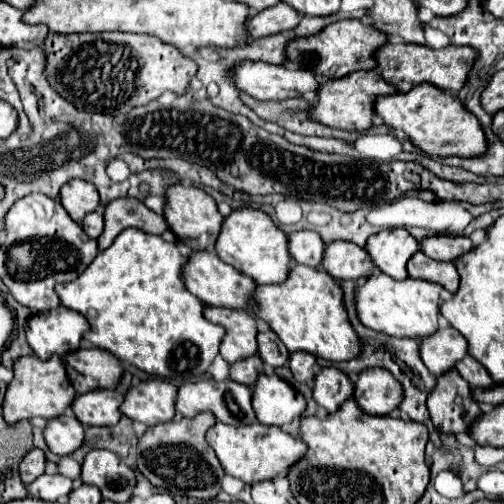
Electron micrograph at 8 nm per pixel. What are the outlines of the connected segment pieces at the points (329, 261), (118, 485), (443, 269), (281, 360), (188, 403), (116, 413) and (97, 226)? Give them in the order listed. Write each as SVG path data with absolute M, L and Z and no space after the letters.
M332 241L324 249L322 267L338 281L358 281L372 273L372 259L366 255L364 249L350 241Z
M92 449L84 457L82 481L100 487L102 499L114 503L128 503L136 485L134 469L128 467L116 453L106 449Z
M416 251L410 257L406 269L408 269L408 277L424 279L424 281L430 281L430 283L438 283L450 293L454 293L458 289L458 285L460 285L458 271L456 271L456 267L452 263L428 259L428 257L424 257L422 251Z
M266 331L266 333L258 333L258 355L262 357L264 363L268 363L270 367L282 367L288 363L288 349L284 347L284 343L280 343L278 335L274 331Z
M206 379L206 381L196 381L196 383L184 383L178 387L178 395L176 395L176 411L182 413L184 417L192 417L198 415L202 411L210 411L214 413L214 417L222 423L228 425L250 425L256 421L252 405L250 405L250 389L226 379L226 381L214 381L214 379Z
M96 389L84 395L78 395L72 401L70 409L82 425L106 427L106 425L116 425L118 419L122 417L120 415L122 401L124 401L124 395L116 393L114 389Z
M92 211L90 215L86 215L82 219L82 229L88 237L92 239L98 239L100 237L100 231L104 231L104 217L102 217L102 211Z

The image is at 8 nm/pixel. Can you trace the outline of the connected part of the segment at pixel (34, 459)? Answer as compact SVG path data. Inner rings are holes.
M30 449L20 461L20 479L22 483L32 483L46 469L46 457L40 449Z

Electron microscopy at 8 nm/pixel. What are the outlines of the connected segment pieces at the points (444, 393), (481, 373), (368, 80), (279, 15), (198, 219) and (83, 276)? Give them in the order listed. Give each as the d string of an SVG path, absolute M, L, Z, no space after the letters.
M454 369L436 379L426 405L434 427L442 433L468 433L468 427L482 413L470 395L470 385Z
M464 357L460 361L456 361L454 369L472 385L472 387L490 387L492 385L492 377L488 375L488 371L476 363L476 359L472 357Z
M356 71L344 79L332 79L318 89L318 105L312 105L312 119L342 131L366 131L374 125L374 101L380 95L392 95L398 89L382 79L378 71Z
M278 3L276 7L252 15L252 19L248 19L248 33L252 39L264 39L282 31L290 31L298 23L300 15L288 3Z
M174 183L164 189L164 197L166 197L164 219L166 219L168 227L176 233L176 237L184 245L184 249L206 249L208 245L216 243L216 235L220 233L224 217L218 213L216 203L208 193L204 193L202 189L198 189L194 185L188 187L188 185Z
M124 229L74 281L56 285L56 293L60 303L88 319L90 331L84 333L84 339L94 347L108 349L120 361L126 361L150 375L172 381L190 381L204 375L212 365L224 329L202 317L202 301L192 297L182 283L182 263L186 263L186 257L178 251L176 243L166 243L162 237L148 235L140 229Z

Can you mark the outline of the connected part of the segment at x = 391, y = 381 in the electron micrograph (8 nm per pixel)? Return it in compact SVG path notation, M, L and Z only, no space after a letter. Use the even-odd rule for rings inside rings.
M364 369L354 383L354 399L368 415L388 415L400 405L400 383L388 369Z

